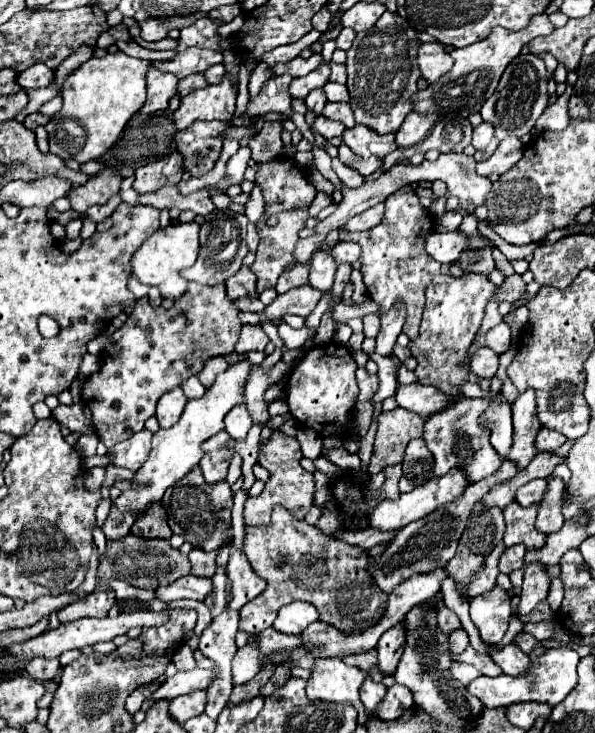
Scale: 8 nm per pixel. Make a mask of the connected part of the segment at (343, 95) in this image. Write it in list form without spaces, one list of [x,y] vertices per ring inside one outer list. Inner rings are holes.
[[[327,82],[323,86],[323,90],[325,90],[329,102],[349,102],[349,92],[347,92],[347,86],[343,86],[343,84]]]

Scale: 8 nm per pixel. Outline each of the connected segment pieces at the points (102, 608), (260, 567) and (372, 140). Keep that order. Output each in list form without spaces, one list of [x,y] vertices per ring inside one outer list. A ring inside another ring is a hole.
[[[93,590],[87,598],[63,608],[57,612],[57,618],[61,624],[79,620],[83,616],[95,616],[95,618],[105,618],[109,608],[115,606],[115,594],[111,590]]]
[[[275,506],[267,526],[245,528],[243,552],[247,554],[255,574],[267,582],[263,594],[247,602],[239,612],[239,630],[247,634],[257,634],[269,628],[279,608],[295,600],[311,602],[317,606],[323,622],[341,630],[373,626],[385,612],[387,594],[375,586],[371,574],[367,572],[365,550],[339,542],[323,534],[319,528],[309,526],[305,520],[295,520],[283,506]]]
[[[355,126],[351,130],[345,130],[343,136],[341,136],[341,142],[347,144],[361,158],[369,158],[369,156],[383,158],[389,152],[395,152],[397,150],[395,134],[379,136],[377,132],[373,132],[367,126]]]

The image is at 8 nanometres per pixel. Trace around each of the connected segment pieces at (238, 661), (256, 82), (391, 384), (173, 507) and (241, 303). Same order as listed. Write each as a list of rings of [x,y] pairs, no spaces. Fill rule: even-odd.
[[[249,640],[245,648],[239,648],[233,658],[233,686],[241,686],[249,682],[261,670],[263,658],[265,656],[255,648],[253,640]]]
[[[257,64],[257,68],[253,70],[251,74],[251,80],[249,80],[249,98],[255,98],[255,94],[265,86],[265,82],[271,78],[269,74],[269,66],[267,64]]]
[[[373,353],[369,356],[371,360],[377,362],[379,366],[379,388],[373,396],[373,406],[383,402],[385,398],[393,396],[395,390],[397,390],[397,368],[399,368],[399,358],[397,356],[379,356],[379,354]]]
[[[195,466],[183,480],[179,480],[161,500],[169,526],[173,534],[183,536],[189,544],[199,546],[199,550],[217,550],[227,544],[227,540],[233,536],[231,526],[231,508],[233,508],[233,492],[227,482],[219,482],[209,486],[203,480],[203,474],[199,466]]]
[[[243,296],[239,300],[235,300],[237,308],[243,310],[243,312],[263,312],[265,310],[265,304],[259,300],[259,298],[249,298],[249,296]]]

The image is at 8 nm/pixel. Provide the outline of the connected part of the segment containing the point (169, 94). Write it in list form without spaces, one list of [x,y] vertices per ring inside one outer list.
[[[153,64],[147,70],[147,100],[141,108],[143,114],[153,114],[157,110],[165,110],[169,106],[169,100],[177,94],[179,78],[171,72],[161,72]]]

